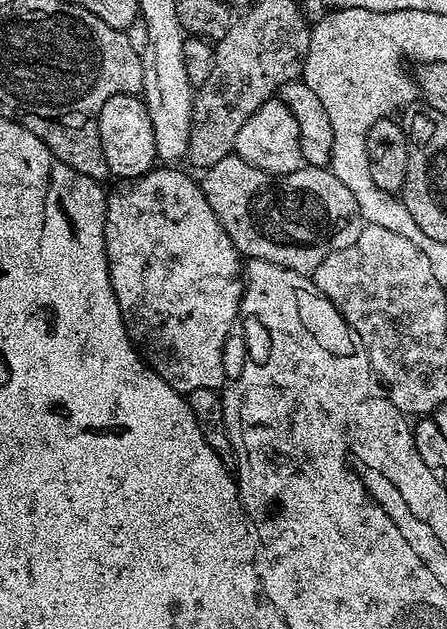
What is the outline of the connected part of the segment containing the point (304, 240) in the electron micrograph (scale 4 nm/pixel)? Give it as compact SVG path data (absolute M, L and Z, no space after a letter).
M233 155L218 159L218 163L203 170L201 177L204 178L199 178L198 184L208 196L214 215L218 215L218 223L222 223L226 235L230 235L236 250L245 258L266 259L295 273L315 274L326 255L350 247L366 224L354 195L350 195L350 187L346 187L346 183L335 177L328 167L303 167L292 174L272 176Z

